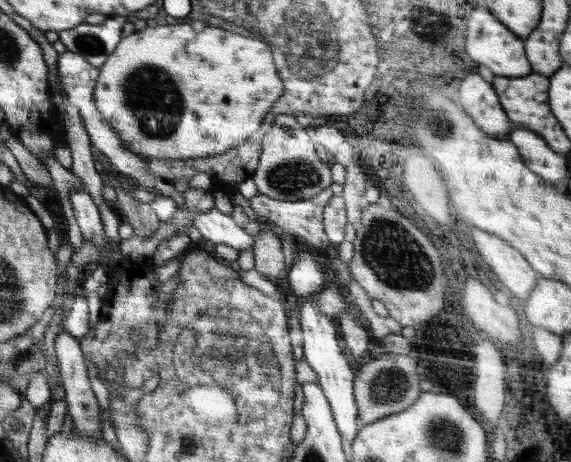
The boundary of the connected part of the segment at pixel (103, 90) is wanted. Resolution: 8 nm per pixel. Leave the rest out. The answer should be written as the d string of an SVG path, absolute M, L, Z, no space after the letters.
M201 21L183 23L183 25L171 23L171 25L159 25L159 27L151 29L146 27L145 31L136 31L127 37L122 37L117 47L107 56L105 63L98 70L100 72L96 79L95 90L93 90L95 108L113 128L113 132L119 135L125 148L142 159L189 159L190 157L216 156L225 153L229 149L233 149L233 146L240 145L245 139L251 138L251 135L261 128L263 117L271 110L271 105L283 95L283 83L279 79L271 51L261 39L233 35L219 27L209 27Z

